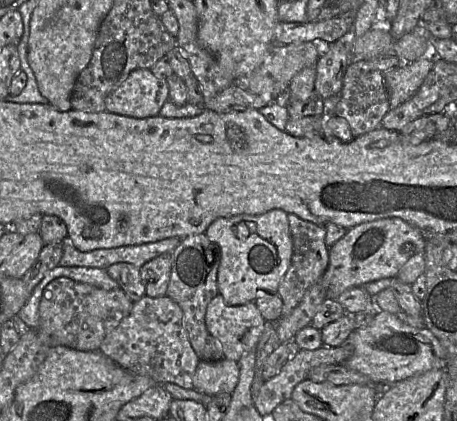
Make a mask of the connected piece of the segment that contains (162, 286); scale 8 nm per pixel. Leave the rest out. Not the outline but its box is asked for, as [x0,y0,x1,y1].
[139,254,171,297]

